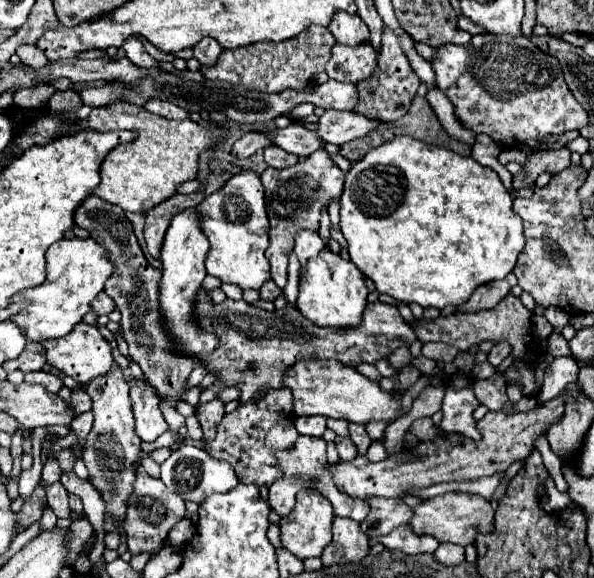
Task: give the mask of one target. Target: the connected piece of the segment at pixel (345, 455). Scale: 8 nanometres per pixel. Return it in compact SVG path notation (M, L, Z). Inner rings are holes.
M337 437L335 443L341 459L353 459L357 455L357 445L351 441L351 437Z

